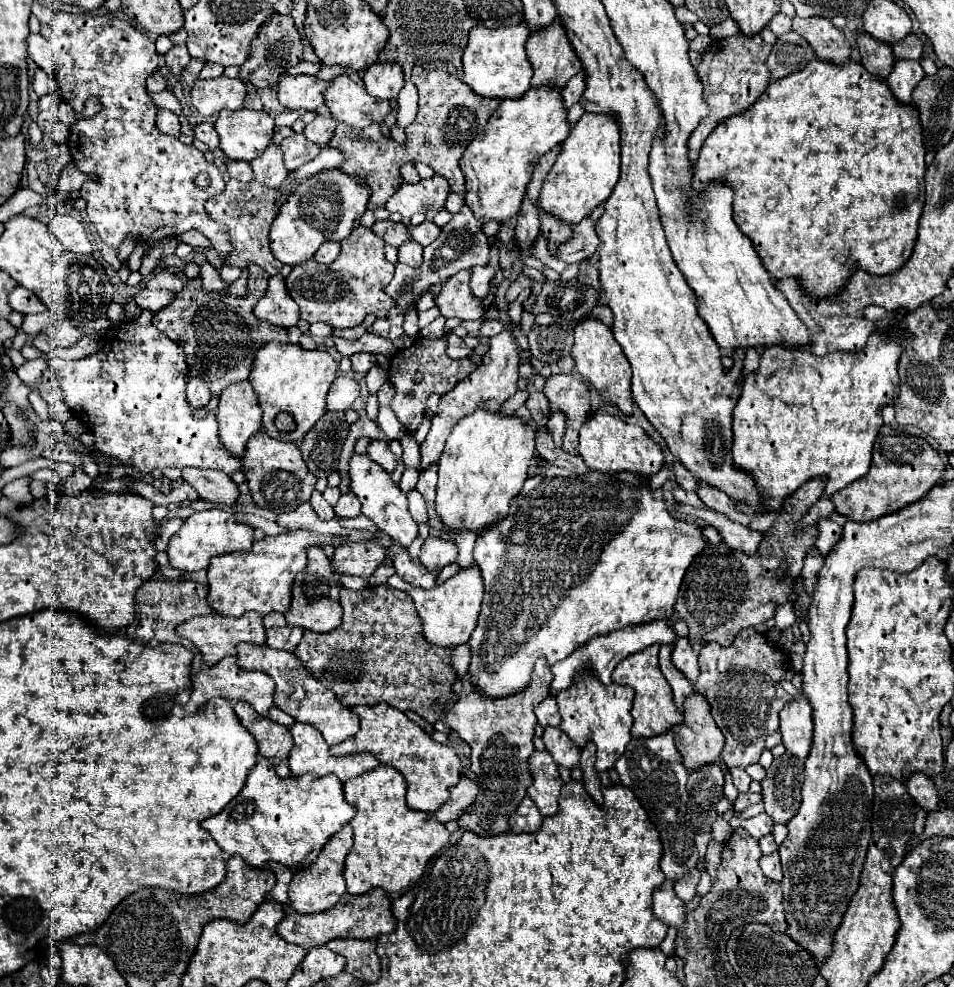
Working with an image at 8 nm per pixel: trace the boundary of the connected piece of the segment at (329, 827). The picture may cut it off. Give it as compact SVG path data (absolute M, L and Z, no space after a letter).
M257 757L255 767L249 771L247 783L241 789L241 793L217 815L205 819L201 827L211 833L211 837L217 841L223 853L227 855L239 855L249 867L261 869L269 861L281 863L289 869L303 869L317 859L321 847L341 831L345 823L353 819L353 805L345 803L343 799L343 783L337 779L337 775L325 775L325 777L315 777L315 775L301 775L301 779L277 779L273 765L269 759Z

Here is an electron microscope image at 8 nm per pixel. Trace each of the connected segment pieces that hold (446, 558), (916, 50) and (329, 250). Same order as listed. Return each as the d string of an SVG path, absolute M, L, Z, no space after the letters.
M427 537L421 547L419 561L427 571L441 571L445 565L457 561L457 545L439 537Z
M913 33L907 35L903 41L895 43L891 49L897 59L921 59L921 55L923 55L923 43Z
M327 241L327 243L323 243L323 247L315 253L315 261L317 263L325 263L325 265L329 265L329 263L333 263L335 259L337 259L337 255L339 255L339 243L337 241Z

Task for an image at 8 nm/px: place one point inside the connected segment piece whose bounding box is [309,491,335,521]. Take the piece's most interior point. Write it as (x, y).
(320, 506)

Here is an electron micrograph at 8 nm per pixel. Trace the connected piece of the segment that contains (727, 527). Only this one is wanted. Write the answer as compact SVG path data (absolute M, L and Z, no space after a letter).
M677 503L677 511L685 513L685 515L693 515L703 519L707 525L715 527L723 539L723 543L731 549L739 549L739 551L757 551L757 543L761 541L761 533L751 531L749 527L743 527L739 523L733 523L731 519L727 519L725 515L711 511L711 509L695 509L691 505L685 503Z

